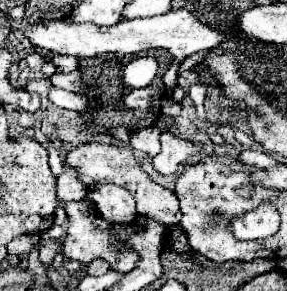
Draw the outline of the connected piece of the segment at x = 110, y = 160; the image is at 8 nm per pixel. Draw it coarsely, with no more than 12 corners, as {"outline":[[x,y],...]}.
{"outline":[[81,144],[65,164],[87,190],[119,184],[137,214],[179,224],[177,196],[155,184],[131,148]]}

